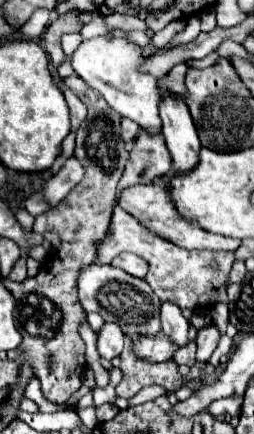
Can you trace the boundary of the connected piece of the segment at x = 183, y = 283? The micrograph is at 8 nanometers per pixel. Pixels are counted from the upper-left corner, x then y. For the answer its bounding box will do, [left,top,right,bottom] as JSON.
[97,206,235,312]

